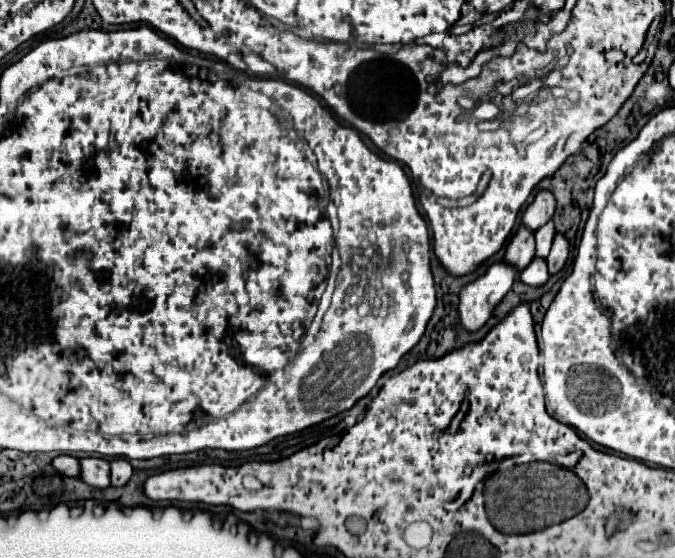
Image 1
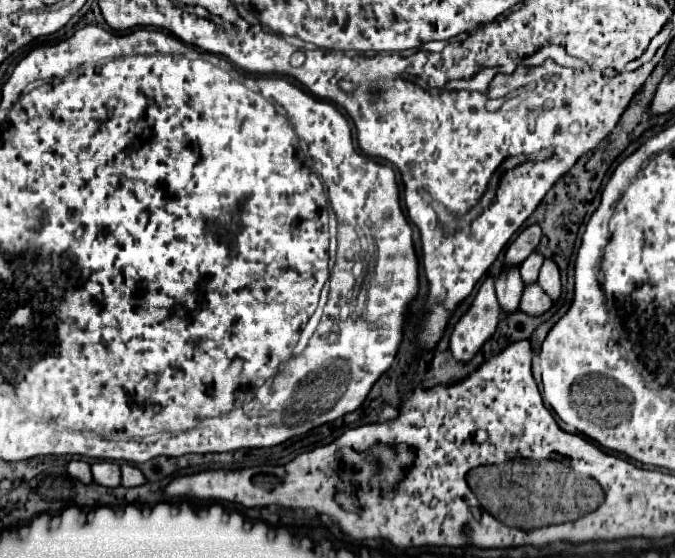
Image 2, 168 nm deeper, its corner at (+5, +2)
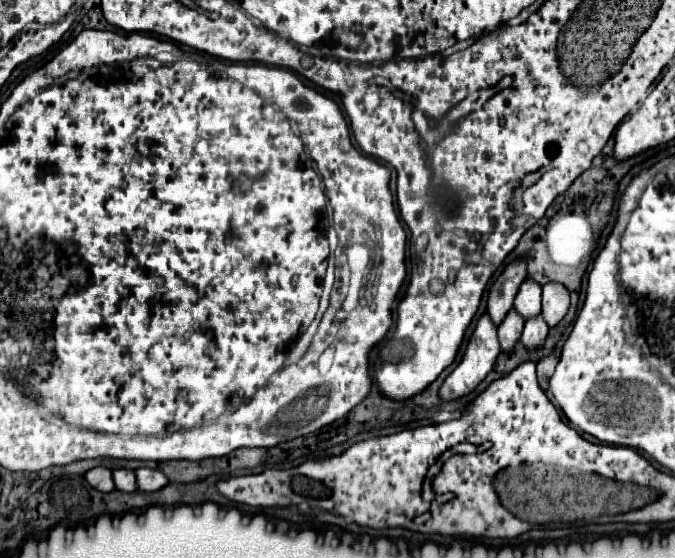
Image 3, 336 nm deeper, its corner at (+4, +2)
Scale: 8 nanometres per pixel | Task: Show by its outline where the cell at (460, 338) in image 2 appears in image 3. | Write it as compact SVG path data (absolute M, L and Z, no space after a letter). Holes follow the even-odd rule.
M485 311L479 317L473 335L469 337L463 359L441 385L439 389L441 399L449 401L471 393L479 385L479 381L483 381L485 375L491 371L499 351L501 347L497 339L497 325L491 321L489 313Z

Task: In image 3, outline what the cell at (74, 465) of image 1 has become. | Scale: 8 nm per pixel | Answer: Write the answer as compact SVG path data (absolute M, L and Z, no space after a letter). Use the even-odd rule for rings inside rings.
M93 467L85 473L85 479L91 487L95 487L97 491L103 491L103 493L109 493L115 489L113 485L113 479L111 479L111 469L107 467Z

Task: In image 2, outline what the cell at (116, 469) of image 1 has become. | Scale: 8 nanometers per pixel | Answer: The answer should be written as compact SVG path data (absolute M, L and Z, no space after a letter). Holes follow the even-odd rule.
M124 463L122 465L122 485L124 487L138 487L138 485L144 485L146 483L146 477L142 475L142 471L130 463Z

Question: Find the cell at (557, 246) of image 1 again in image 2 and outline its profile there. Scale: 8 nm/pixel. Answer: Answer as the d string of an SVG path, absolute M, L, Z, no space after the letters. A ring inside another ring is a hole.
M546 259L542 269L540 269L540 277L538 277L538 285L546 291L546 295L550 295L552 303L560 301L560 293L562 293L562 283L560 283L560 273L554 261Z

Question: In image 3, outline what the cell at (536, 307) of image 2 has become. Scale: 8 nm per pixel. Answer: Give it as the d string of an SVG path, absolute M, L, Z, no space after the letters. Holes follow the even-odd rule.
M539 313L539 315L535 315L535 317L531 317L531 319L525 321L521 341L523 341L523 345L525 345L527 349L537 349L537 347L545 341L547 331L549 331L549 327L547 327L543 315Z

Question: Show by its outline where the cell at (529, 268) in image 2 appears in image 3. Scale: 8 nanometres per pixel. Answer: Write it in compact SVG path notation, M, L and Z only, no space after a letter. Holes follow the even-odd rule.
M527 277L521 283L515 297L515 309L523 315L523 319L529 319L541 311L541 285L533 277Z

